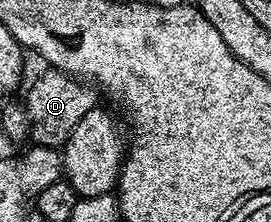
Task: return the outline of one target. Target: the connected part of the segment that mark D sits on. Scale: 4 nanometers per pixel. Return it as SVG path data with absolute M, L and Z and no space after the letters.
M44 70L40 77L28 88L28 97L22 100L22 107L28 113L28 136L33 145L41 144L47 148L63 149L70 130L82 122L92 108L97 107L98 92L93 85L81 82L74 76L67 76L59 70Z

